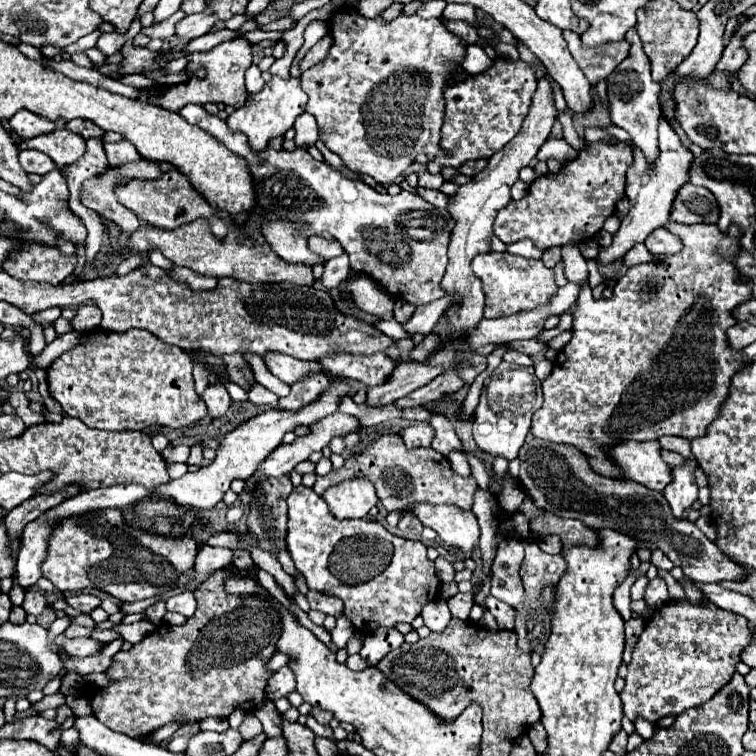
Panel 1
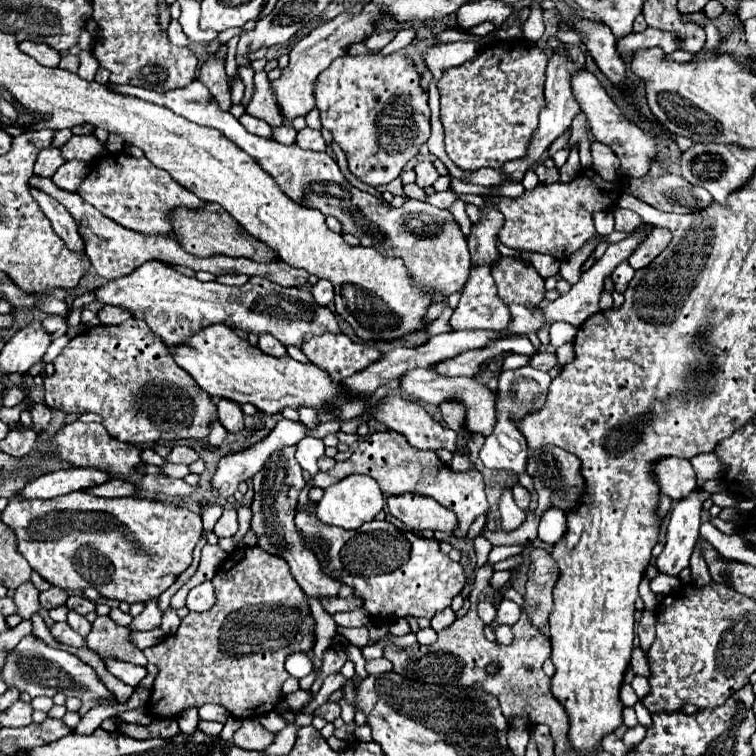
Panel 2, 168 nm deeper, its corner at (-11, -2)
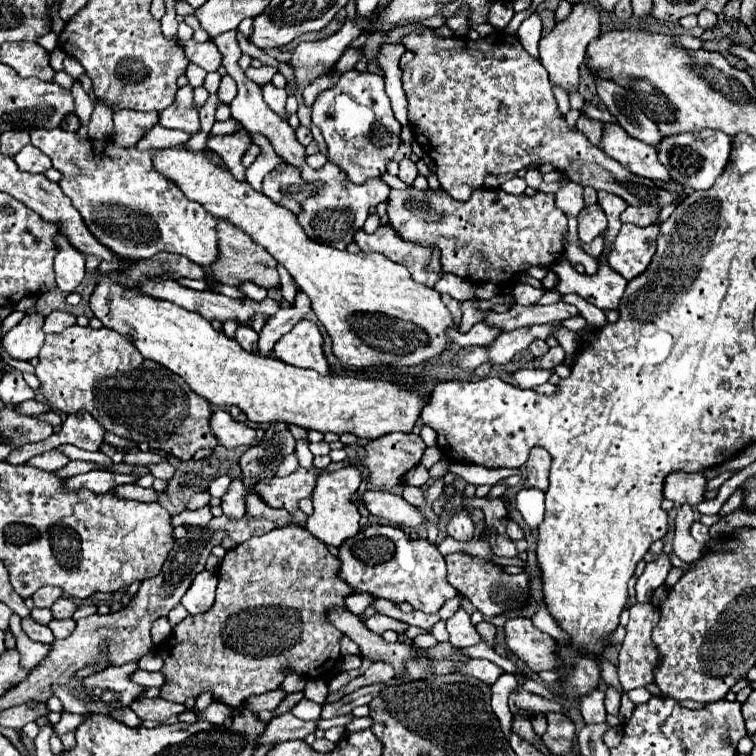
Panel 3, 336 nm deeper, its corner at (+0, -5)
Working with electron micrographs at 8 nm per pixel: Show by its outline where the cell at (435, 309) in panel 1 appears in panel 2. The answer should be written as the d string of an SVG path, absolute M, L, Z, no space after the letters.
M489 266L471 268L471 276L461 294L459 306L451 316L455 330L493 330L503 332L511 324L507 304L497 296Z

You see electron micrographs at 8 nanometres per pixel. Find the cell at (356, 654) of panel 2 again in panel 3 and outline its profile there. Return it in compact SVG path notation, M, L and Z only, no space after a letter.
M370 716L367 717L352 717L352 721L346 725L346 731L348 733L358 733L366 727L371 727L373 725L373 719Z

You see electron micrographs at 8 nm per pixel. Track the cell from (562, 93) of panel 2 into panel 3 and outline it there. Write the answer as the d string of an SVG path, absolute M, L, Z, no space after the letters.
M588 1L576 3L572 7L570 17L566 21L558 23L546 37L540 39L540 59L542 59L542 65L546 67L546 71L550 73L552 87L562 87L566 93L578 91L580 63L584 61L586 47L592 39L596 39L600 35L598 17L600 17L600 11L592 3L588 3Z

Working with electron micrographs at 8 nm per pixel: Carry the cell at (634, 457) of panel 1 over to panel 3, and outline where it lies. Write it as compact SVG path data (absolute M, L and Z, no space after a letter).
M676 471L664 481L664 497L670 499L676 507L682 503L690 503L692 507L696 507L700 501L704 501L706 483L708 479L702 473Z

